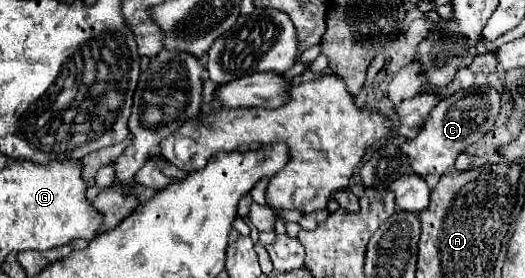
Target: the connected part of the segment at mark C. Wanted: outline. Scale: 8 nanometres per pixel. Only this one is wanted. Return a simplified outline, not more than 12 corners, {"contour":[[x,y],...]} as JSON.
{"contour":[[493,86],[443,98],[405,142],[419,176],[453,172],[503,106]]}

